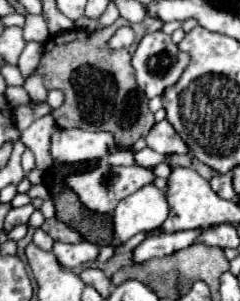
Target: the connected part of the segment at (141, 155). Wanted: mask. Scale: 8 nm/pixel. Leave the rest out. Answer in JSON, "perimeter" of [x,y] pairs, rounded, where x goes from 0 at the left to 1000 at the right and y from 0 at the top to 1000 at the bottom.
{"perimeter":[[[604,488],[604,495],[579,502],[579,508],[563,508],[563,535],[571,535],[571,548],[588,548],[588,555],[646,555],[646,548],[663,548],[679,528],[688,528],[688,522],[671,522],[654,502],[638,502],[638,495],[621,495],[621,488]]]}

